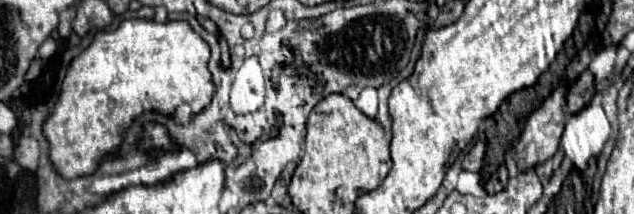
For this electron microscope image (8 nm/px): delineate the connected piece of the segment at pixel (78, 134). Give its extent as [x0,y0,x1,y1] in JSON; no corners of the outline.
[43,20,215,178]

